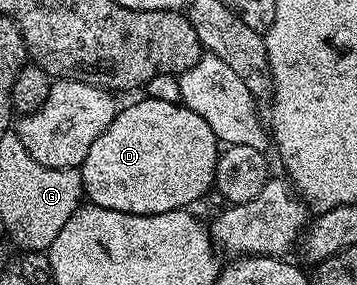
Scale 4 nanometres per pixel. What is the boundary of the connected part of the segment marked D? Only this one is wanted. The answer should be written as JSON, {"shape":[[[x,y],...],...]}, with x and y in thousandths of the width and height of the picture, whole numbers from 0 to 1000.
{"shape":[[[417,340],[389,351],[350,382],[345,372],[308,446],[297,446],[297,460],[286,460],[286,474],[275,474],[241,530],[241,558],[218,582],[232,688],[275,726],[345,747],[462,747],[527,733],[580,663],[597,660],[611,547],[599,460],[588,460],[588,432],[577,432],[566,404],[543,404],[543,389],[524,382],[513,361],[490,351],[459,361],[454,347]]]}

